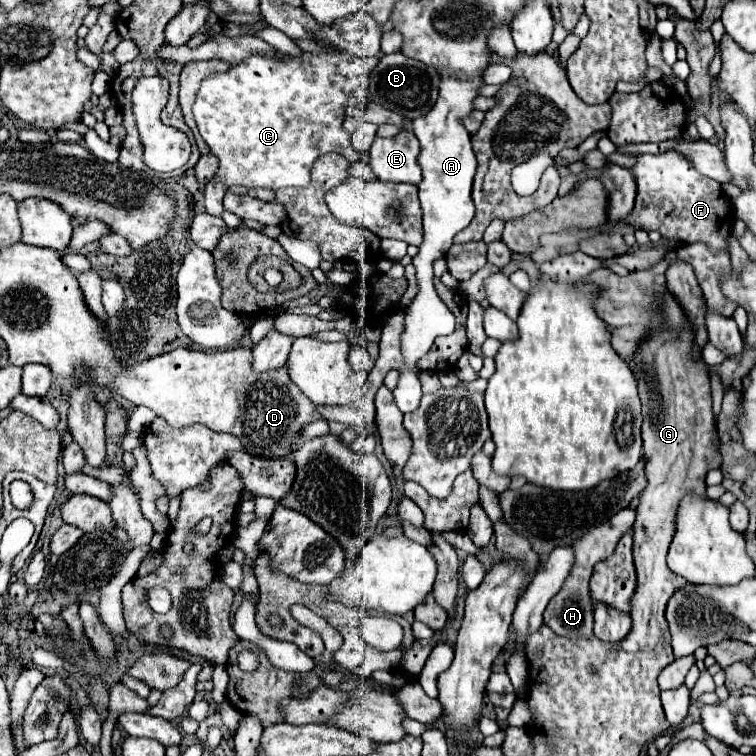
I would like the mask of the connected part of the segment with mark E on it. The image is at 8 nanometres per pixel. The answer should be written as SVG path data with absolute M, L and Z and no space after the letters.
M401 129L395 137L375 137L369 151L369 165L381 181L419 185L421 169L417 165L417 155L417 137L413 131Z

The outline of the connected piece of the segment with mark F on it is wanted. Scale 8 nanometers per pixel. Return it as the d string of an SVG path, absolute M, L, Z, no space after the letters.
M667 151L659 155L639 155L637 163L631 167L631 173L637 183L637 199L631 215L627 217L627 223L633 223L645 231L659 231L665 239L675 239L685 243L705 241L711 249L727 249L727 235L731 233L733 213L731 213L731 205L727 207L727 197L721 191L721 183L703 177L701 173L695 173L691 163L675 151Z

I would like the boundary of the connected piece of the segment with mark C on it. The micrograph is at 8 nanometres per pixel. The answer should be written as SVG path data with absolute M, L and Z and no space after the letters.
M325 47L327 53L323 55L315 55L315 53L305 53L301 59L295 59L295 57L285 57L285 61L281 59L267 59L267 57L247 57L243 59L239 65L233 65L229 67L225 73L213 73L209 77L205 77L201 81L201 87L199 87L199 93L197 93L197 101L193 105L193 115L195 115L195 121L197 121L197 127L199 127L199 133L201 137L205 139L205 143L211 147L211 153L217 157L219 161L219 169L217 173L211 177L213 183L223 183L227 187L233 187L233 185L243 185L247 189L271 189L271 191L277 191L281 187L307 187L309 185L309 169L313 165L313 161L319 157L319 155L325 155L325 153L339 153L343 155L347 161L357 161L359 155L357 151L353 149L351 145L351 135L343 131L341 123L345 119L345 105L355 105L359 103L359 97L367 97L367 85L369 85L369 75L371 71L375 69L375 65L379 63L377 57L369 57L369 59L363 59L363 57L357 57L357 55L351 55L347 51L339 51L339 49L331 49L331 47Z

